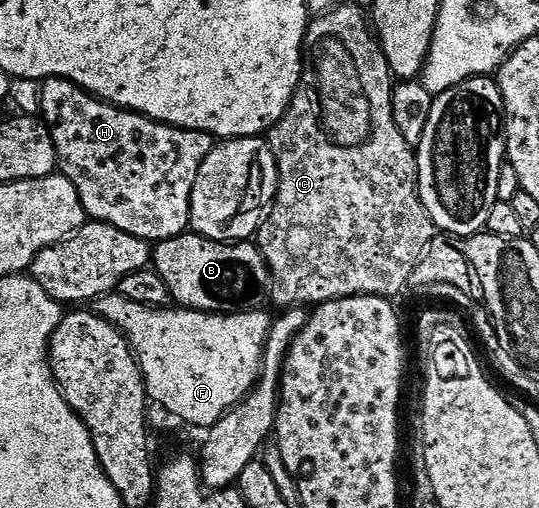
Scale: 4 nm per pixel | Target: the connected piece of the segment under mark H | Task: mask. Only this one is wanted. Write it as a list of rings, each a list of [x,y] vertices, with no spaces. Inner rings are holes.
[[[72,80],[43,81],[40,89],[40,111],[44,123],[47,124],[50,134],[54,138],[59,171],[66,178],[70,178],[70,182],[74,182],[74,190],[78,190],[78,198],[82,198],[82,206],[85,213],[93,221],[101,224],[109,224],[118,230],[126,230],[126,234],[134,234],[138,238],[149,242],[169,240],[175,236],[183,236],[189,231],[192,218],[192,191],[194,190],[194,182],[198,178],[198,170],[202,166],[202,162],[206,162],[206,158],[212,153],[214,147],[213,137],[207,136],[204,132],[175,128],[169,124],[152,120],[149,116],[130,112],[127,108],[118,108],[115,104],[107,104],[104,100],[100,100],[96,96],[91,96],[89,92],[85,92],[84,89],[79,88]]]

